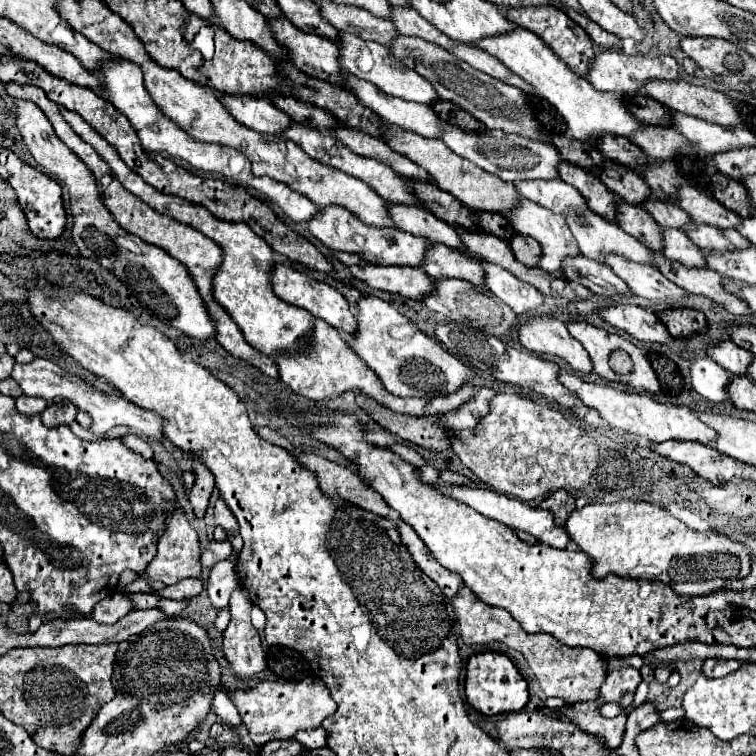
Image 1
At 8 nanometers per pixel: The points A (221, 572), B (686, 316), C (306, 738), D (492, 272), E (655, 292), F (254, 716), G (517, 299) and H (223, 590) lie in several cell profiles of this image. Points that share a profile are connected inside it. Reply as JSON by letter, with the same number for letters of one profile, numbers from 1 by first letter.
{"A":1,"B":2,"C":3,"D":4,"E":5,"F":6,"G":4,"H":1}

